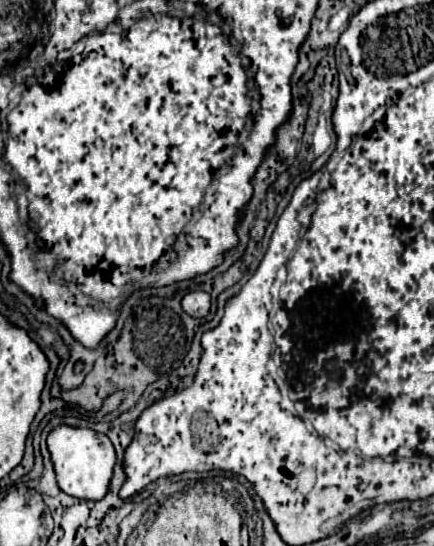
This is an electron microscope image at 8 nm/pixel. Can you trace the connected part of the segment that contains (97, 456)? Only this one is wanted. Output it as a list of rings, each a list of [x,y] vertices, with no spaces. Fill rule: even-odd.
[[[58,426],[48,436],[48,450],[52,454],[58,486],[74,498],[82,500],[102,500],[108,492],[112,470],[116,464],[116,452],[108,436],[98,434],[90,428],[70,428]]]

